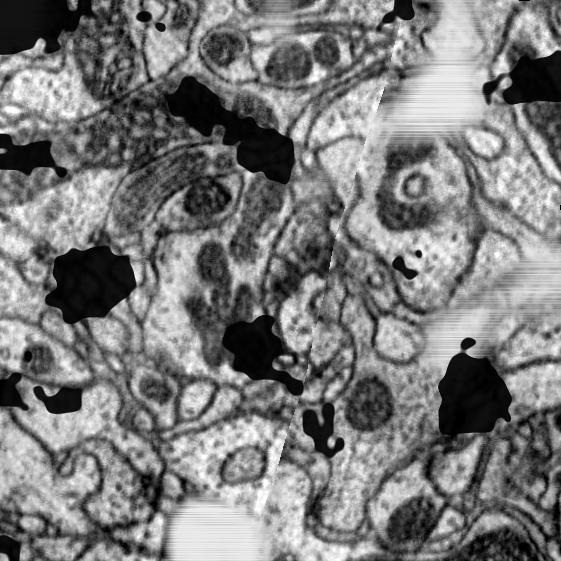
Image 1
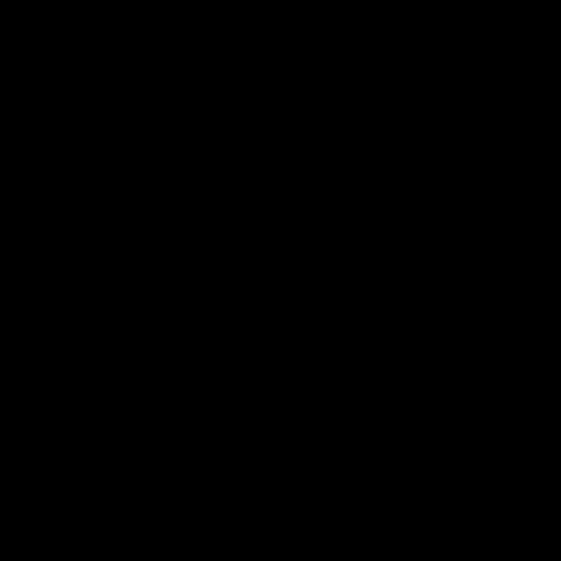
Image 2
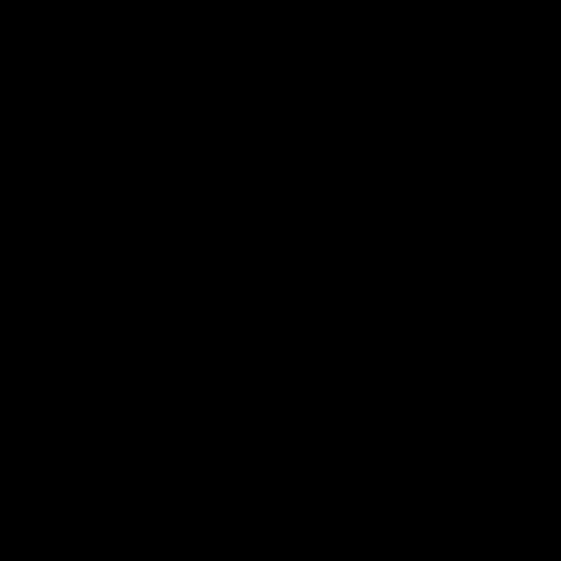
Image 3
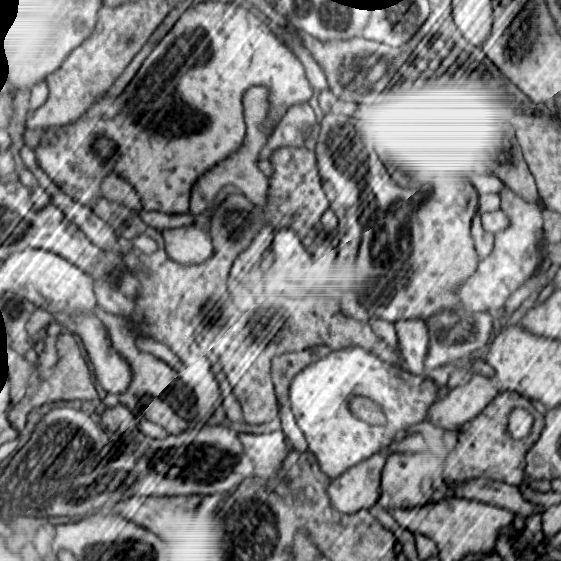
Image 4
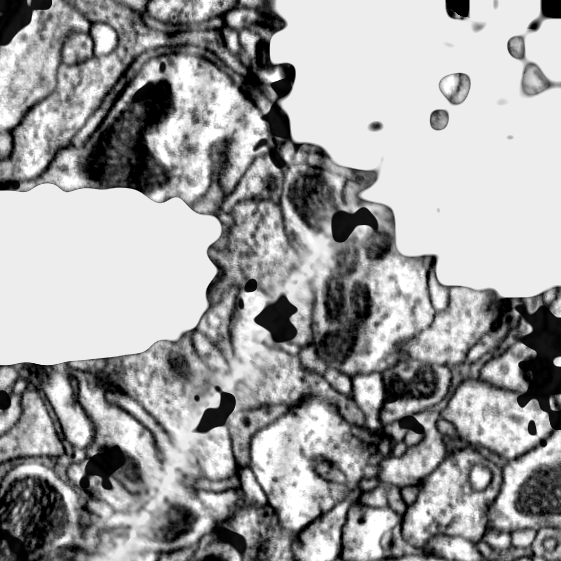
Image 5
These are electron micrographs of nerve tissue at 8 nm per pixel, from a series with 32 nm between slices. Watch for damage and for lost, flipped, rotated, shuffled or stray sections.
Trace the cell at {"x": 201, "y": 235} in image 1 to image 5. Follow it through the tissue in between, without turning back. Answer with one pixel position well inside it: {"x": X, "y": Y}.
{"x": 374, "y": 296}

